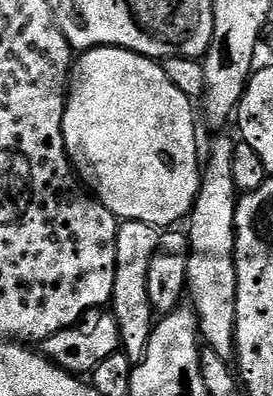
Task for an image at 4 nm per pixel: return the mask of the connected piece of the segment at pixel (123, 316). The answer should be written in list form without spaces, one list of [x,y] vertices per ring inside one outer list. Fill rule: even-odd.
[[[124,220],[117,230],[117,262],[115,263],[115,281],[109,311],[115,316],[119,327],[121,350],[132,365],[139,364],[147,353],[151,331],[155,329],[157,313],[151,309],[149,290],[145,290],[145,278],[149,274],[149,262],[159,248],[160,233],[152,224]]]

